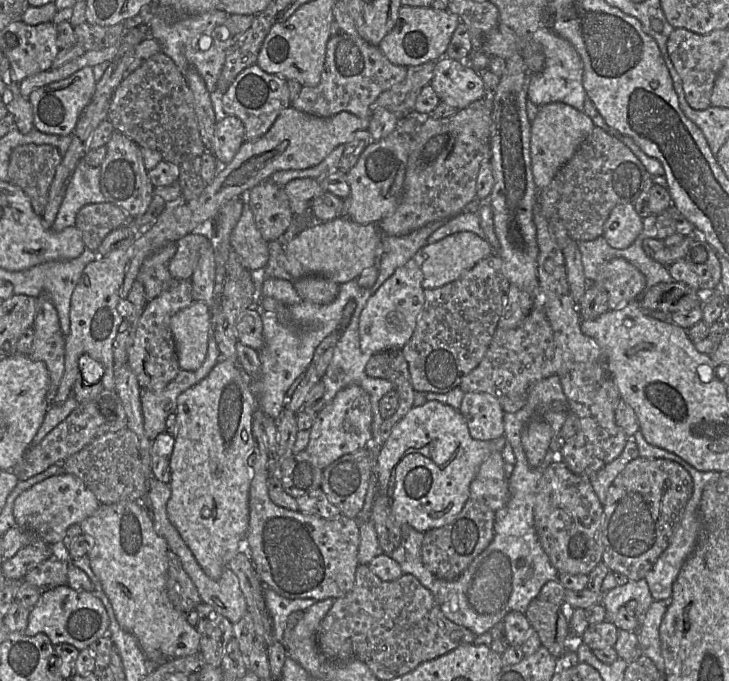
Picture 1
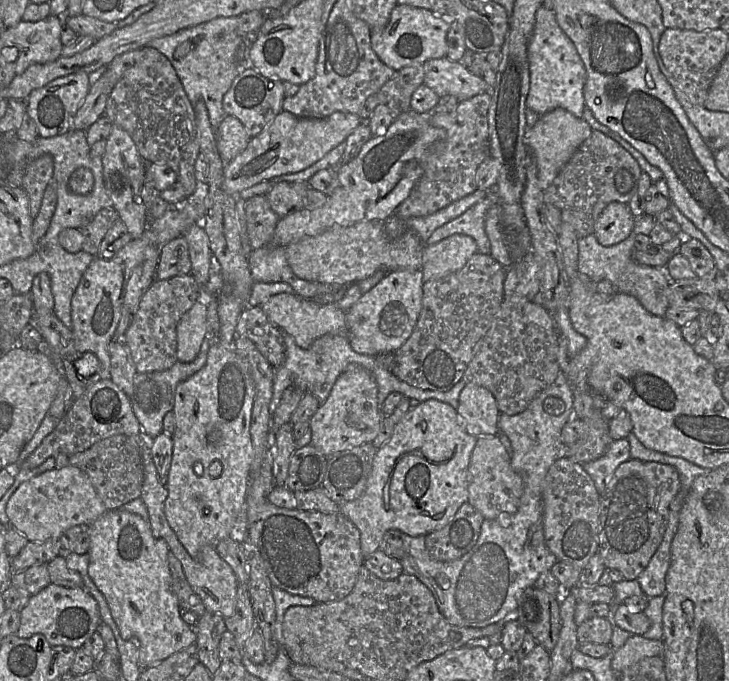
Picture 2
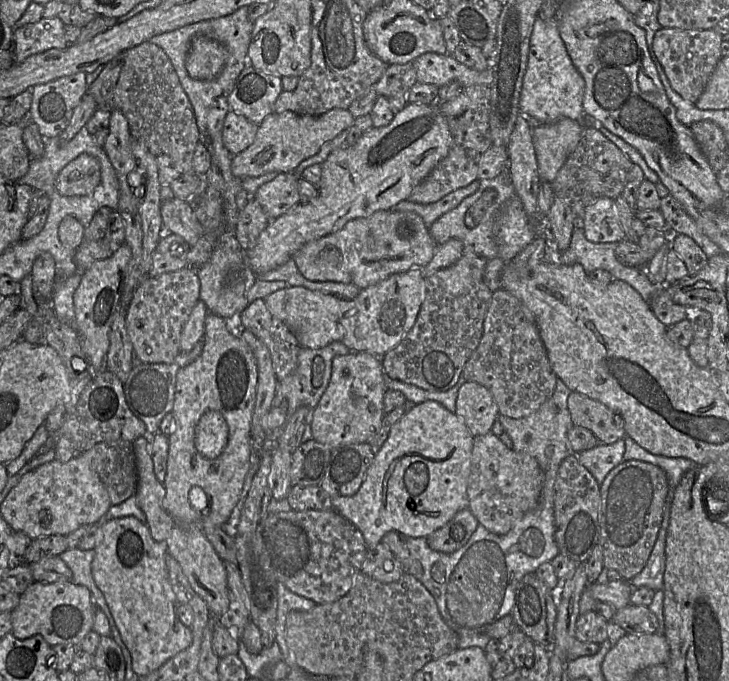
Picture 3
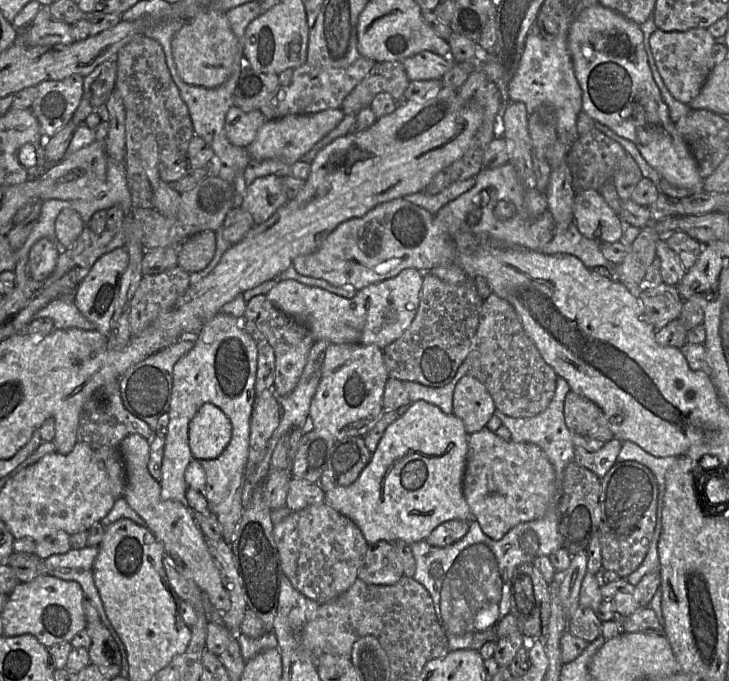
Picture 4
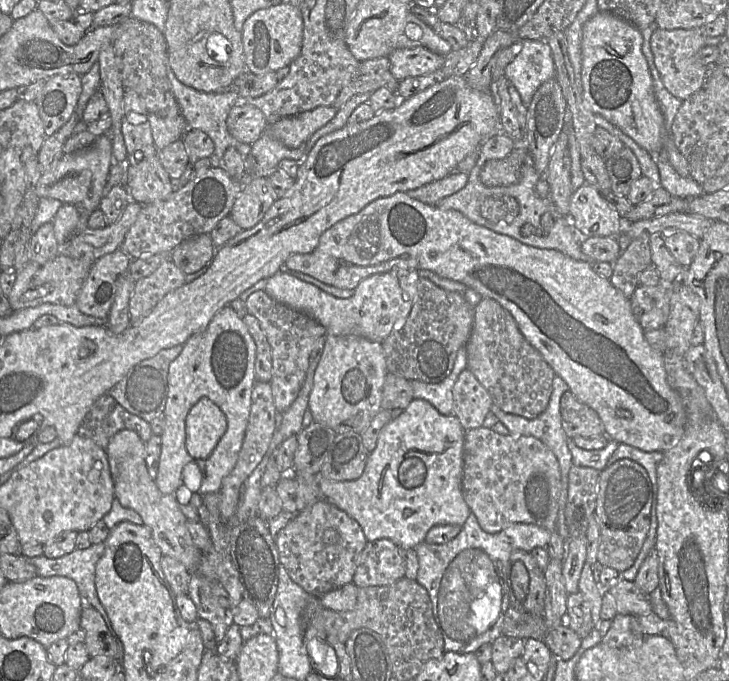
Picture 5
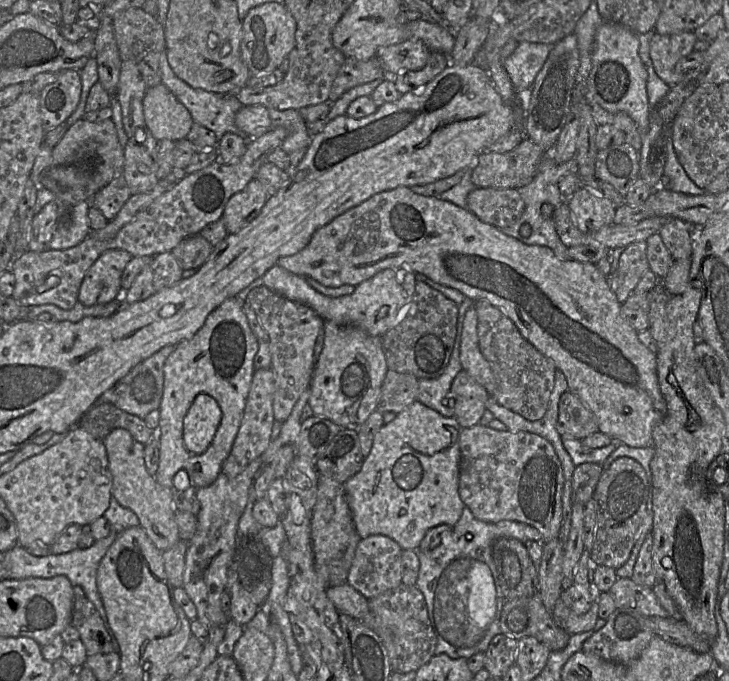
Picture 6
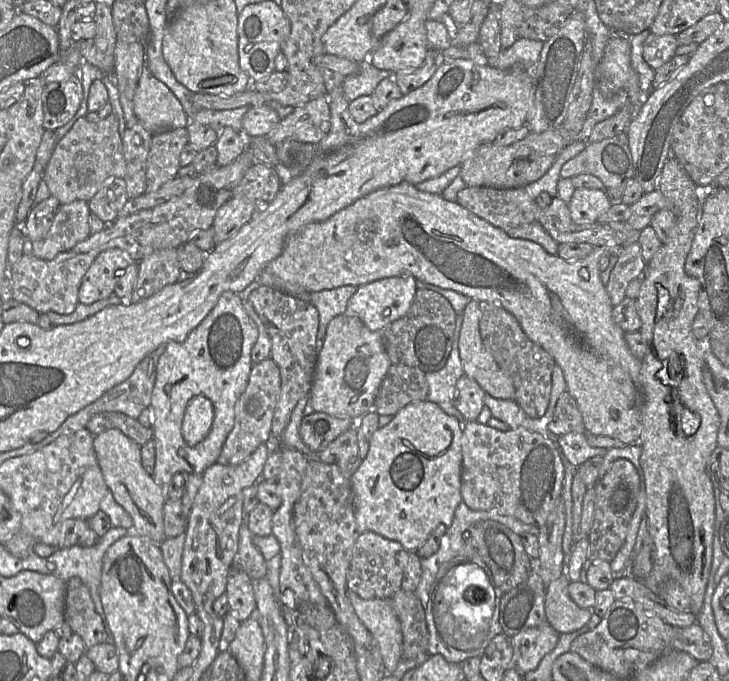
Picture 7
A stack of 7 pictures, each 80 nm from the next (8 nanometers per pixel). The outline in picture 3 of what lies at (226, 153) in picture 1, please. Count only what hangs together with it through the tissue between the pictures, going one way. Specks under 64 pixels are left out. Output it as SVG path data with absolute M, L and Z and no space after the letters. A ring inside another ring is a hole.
M232 110L226 114L222 138L224 146L233 157L245 151L254 142L258 127L245 116Z

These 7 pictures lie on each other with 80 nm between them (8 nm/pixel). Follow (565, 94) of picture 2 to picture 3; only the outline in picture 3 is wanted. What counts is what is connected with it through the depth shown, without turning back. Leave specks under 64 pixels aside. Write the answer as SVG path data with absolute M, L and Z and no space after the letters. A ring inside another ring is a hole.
M537 16L530 38L528 64L520 96L521 113L535 121L535 124L552 123L562 118L583 121L585 117L583 109L584 92L585 81L567 52L558 30L558 22L556 20L544 21Z

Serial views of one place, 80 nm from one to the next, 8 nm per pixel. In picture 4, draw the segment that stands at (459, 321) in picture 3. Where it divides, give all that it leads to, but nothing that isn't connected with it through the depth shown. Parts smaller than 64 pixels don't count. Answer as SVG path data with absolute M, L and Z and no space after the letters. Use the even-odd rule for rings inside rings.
M429 272L424 273L419 305L411 325L398 339L382 349L389 377L402 382L417 382L428 387L442 387L448 384L469 354L479 324L483 301L473 279L468 279L460 285L453 285Z

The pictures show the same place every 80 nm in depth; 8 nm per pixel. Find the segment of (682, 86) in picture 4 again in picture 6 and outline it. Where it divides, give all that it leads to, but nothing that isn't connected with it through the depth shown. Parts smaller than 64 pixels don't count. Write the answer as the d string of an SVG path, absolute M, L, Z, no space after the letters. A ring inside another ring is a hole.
M693 31L660 35L655 33L649 42L649 53L656 74L669 86L678 84L685 74L675 71L677 62L694 51L698 41Z

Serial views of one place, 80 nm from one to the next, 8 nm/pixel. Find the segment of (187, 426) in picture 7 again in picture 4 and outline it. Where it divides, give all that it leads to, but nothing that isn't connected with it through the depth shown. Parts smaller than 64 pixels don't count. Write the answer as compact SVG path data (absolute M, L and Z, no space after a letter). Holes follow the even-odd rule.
M211 403L203 404L189 423L189 446L195 459L217 458L229 444L231 436L229 418Z

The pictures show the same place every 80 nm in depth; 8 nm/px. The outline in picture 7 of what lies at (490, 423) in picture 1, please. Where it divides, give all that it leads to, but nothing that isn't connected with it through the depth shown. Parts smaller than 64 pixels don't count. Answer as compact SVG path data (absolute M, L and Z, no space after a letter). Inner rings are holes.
M461 376L456 383L454 406L465 422L476 421L484 405L484 390L473 379Z

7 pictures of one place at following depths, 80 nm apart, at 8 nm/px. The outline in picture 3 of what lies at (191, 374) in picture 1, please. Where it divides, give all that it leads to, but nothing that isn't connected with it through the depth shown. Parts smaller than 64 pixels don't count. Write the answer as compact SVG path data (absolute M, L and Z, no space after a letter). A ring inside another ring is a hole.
M199 340L190 352L180 352L170 364L135 363L128 379L123 384L127 405L132 413L146 425L147 436L159 432L161 421L173 409L177 372L194 362L202 353L204 340Z

